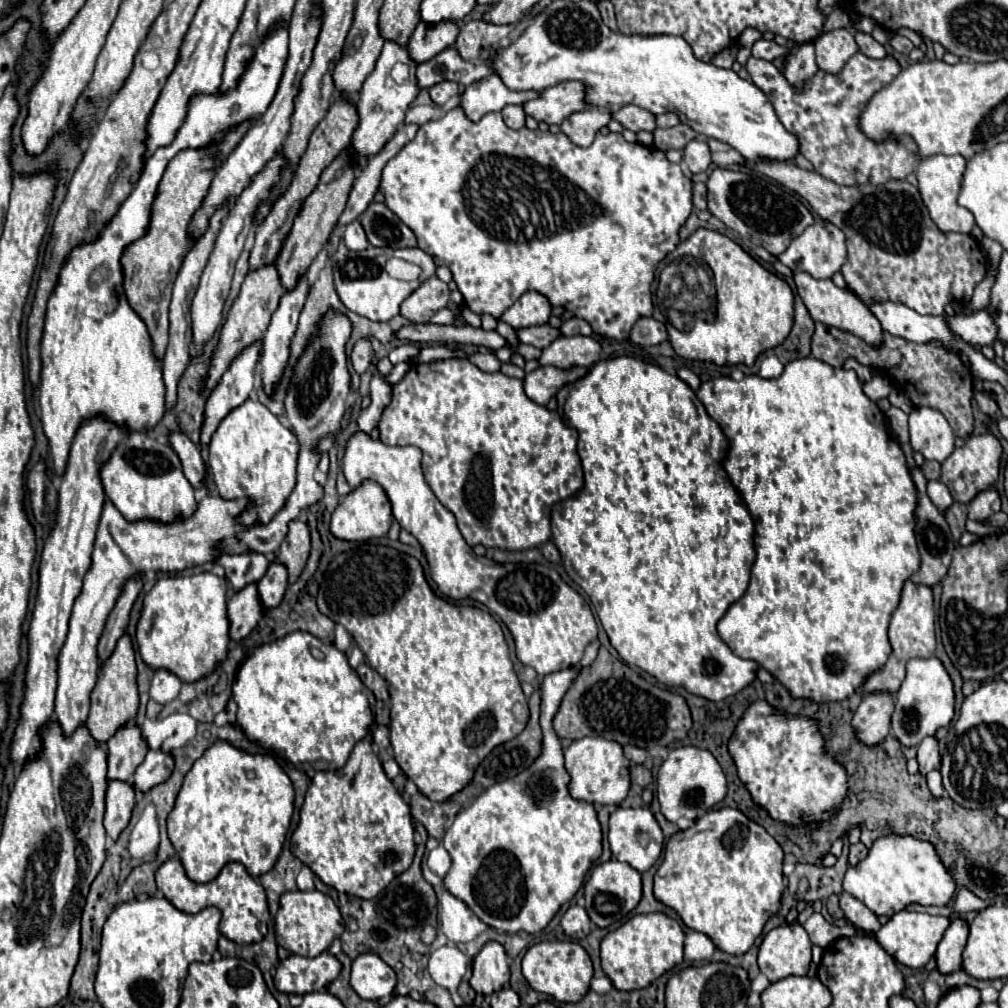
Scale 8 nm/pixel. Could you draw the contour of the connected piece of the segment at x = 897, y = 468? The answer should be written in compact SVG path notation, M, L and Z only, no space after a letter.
M812 356L792 360L786 364L784 372L774 380L764 380L758 376L746 376L740 382L732 378L716 378L710 382L704 382L700 390L696 392L698 400L704 404L706 412L722 426L730 448L728 458L724 460L724 468L732 480L732 484L740 490L744 496L748 510L754 518L754 550L756 550L756 562L752 564L752 576L750 586L744 592L740 600L736 600L726 614L718 622L718 634L728 644L728 648L746 660L758 662L764 670L768 670L790 694L794 700L808 698L816 704L822 702L836 702L852 696L858 686L864 684L864 680L884 666L888 660L892 646L888 640L888 622L892 612L896 610L900 602L900 592L904 582L920 568L920 554L916 544L916 486L910 476L910 468L906 462L906 456L898 442L888 434L884 428L884 414L862 392L862 382L858 380L854 370L844 368L832 368L826 362L820 362Z

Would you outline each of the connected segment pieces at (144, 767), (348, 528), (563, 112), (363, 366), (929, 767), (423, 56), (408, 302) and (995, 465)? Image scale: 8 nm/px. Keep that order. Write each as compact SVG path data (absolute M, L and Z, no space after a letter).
M148 750L144 762L136 768L132 784L140 792L148 792L152 786L162 784L174 770L174 756L162 750Z
M364 480L332 512L330 530L336 538L348 540L348 542L362 542L362 540L370 540L370 538L386 536L390 530L390 524L392 524L392 506L390 506L386 492L374 480Z
M562 82L554 88L546 88L540 98L524 104L526 114L546 124L560 124L564 118L586 108L584 86L580 86L580 82Z
M360 340L360 342L354 346L352 356L350 356L350 360L352 360L352 364L354 364L354 370L356 370L358 374L364 374L364 372L368 370L372 358L374 358L374 346L372 346L372 342L368 342L368 340Z
M928 736L918 746L918 764L920 774L926 776L928 772L940 768L940 754L938 754L938 742L934 736Z
M420 22L408 42L408 50L418 64L426 62L444 48L454 46L458 32L460 30L456 22L440 22L440 26L428 26L426 22Z
M432 276L426 282L420 284L418 290L414 290L400 306L400 314L408 318L414 324L430 322L430 318L448 304L448 284L440 278Z
M982 434L982 436L972 436L966 440L962 448L956 448L944 462L942 462L942 474L940 480L950 488L950 494L956 502L968 504L978 492L994 486L1000 470L1000 456L1002 456L1002 446L992 434Z

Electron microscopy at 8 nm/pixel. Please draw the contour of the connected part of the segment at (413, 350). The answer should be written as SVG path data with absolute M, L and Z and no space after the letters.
M402 344L402 346L396 346L390 352L390 362L392 364L398 364L398 362L414 364L414 360L416 360L418 354L420 354L420 348L418 346L414 346L414 344Z

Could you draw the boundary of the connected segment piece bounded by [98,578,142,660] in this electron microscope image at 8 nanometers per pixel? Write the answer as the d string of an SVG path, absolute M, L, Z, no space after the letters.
M140 578L128 580L128 582L124 584L124 590L122 590L122 594L120 594L114 610L110 612L108 622L106 622L106 628L104 628L104 634L102 634L102 638L100 638L100 642L98 642L100 660L106 660L106 658L112 654L118 638L124 634L124 628L126 628L126 624L128 624L130 610L132 610L132 606L134 606L134 600L138 598L138 592L140 592L140 590L142 590L142 580L140 580Z

